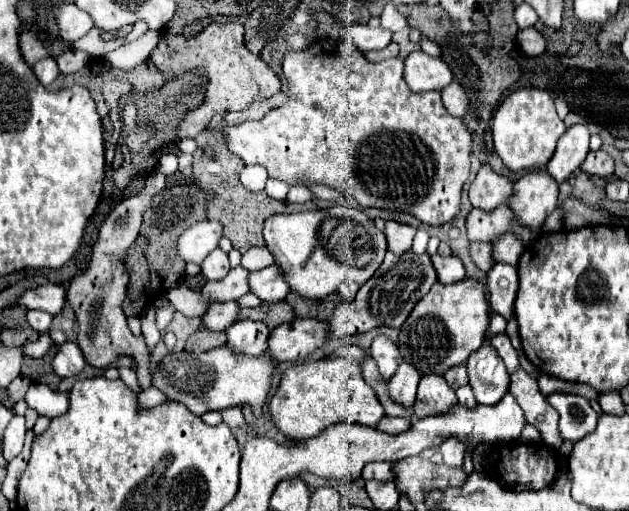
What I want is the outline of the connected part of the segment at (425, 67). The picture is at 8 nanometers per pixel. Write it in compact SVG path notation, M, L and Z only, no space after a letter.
M415 51L405 59L405 81L411 91L441 91L453 79L445 61L429 57L423 51Z

